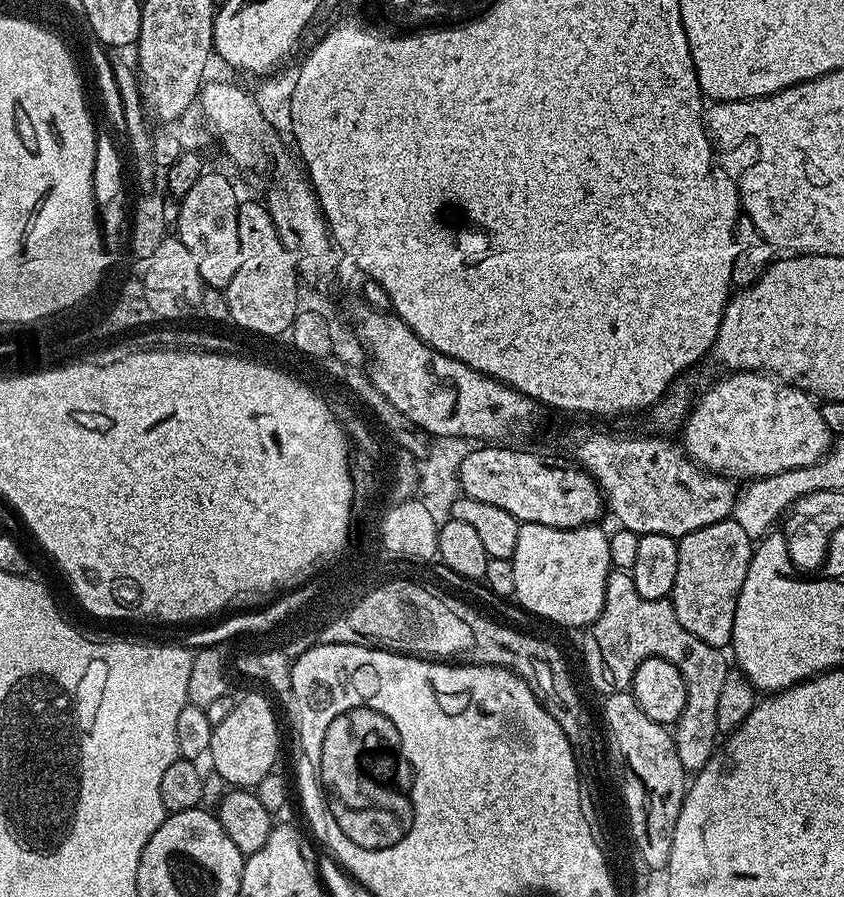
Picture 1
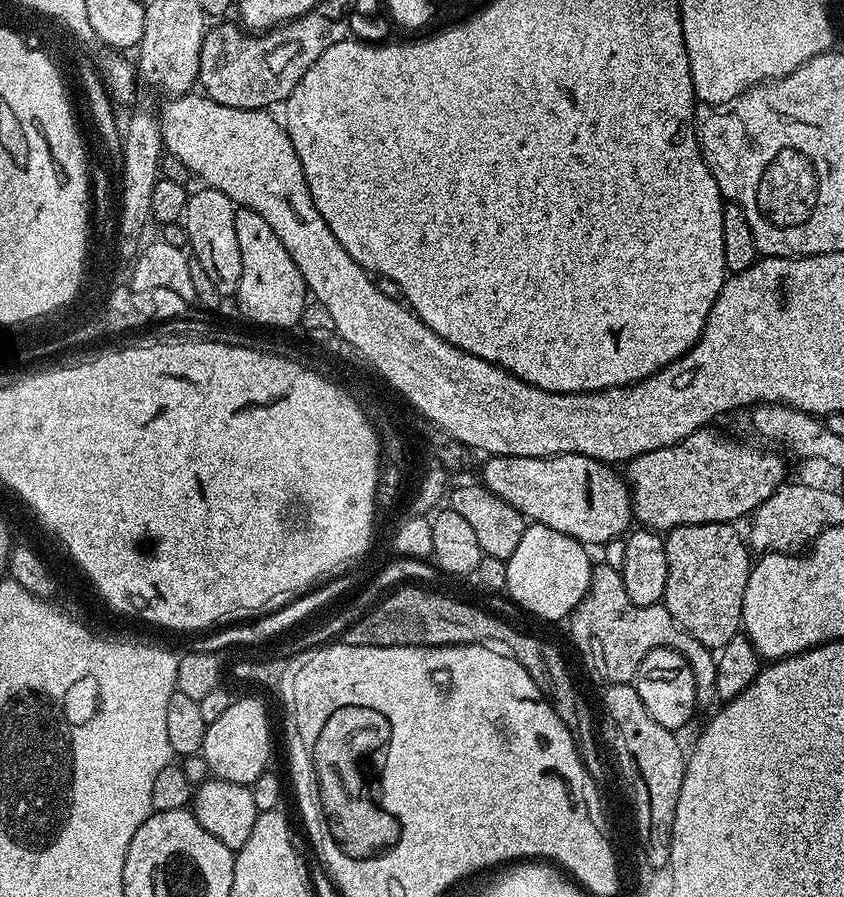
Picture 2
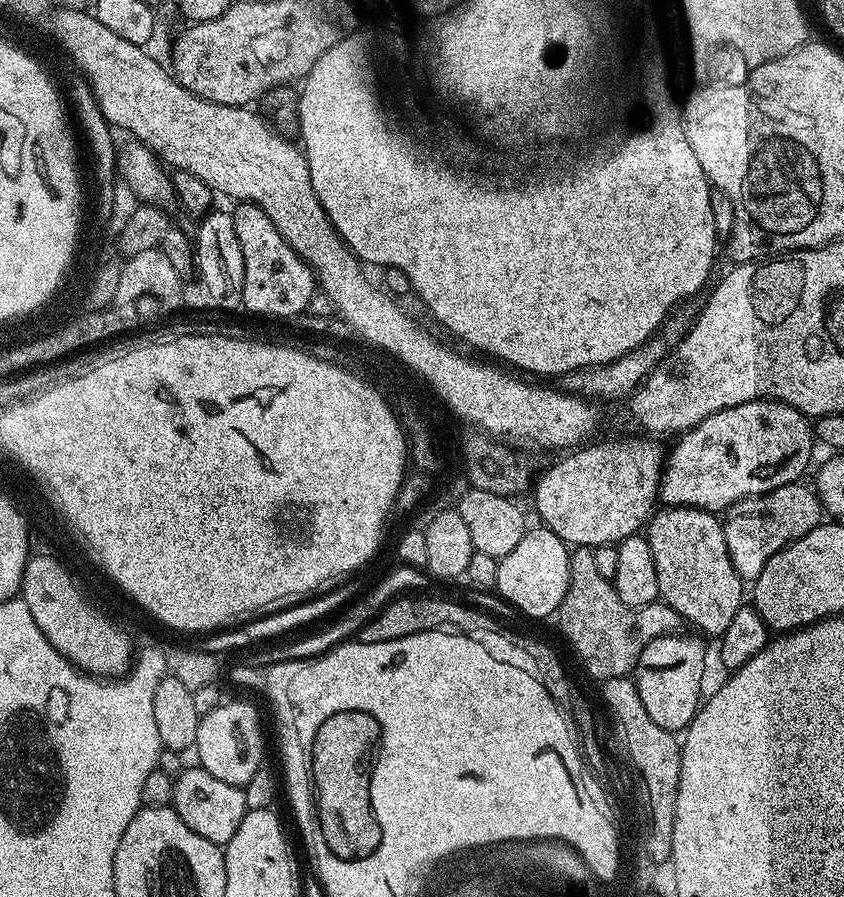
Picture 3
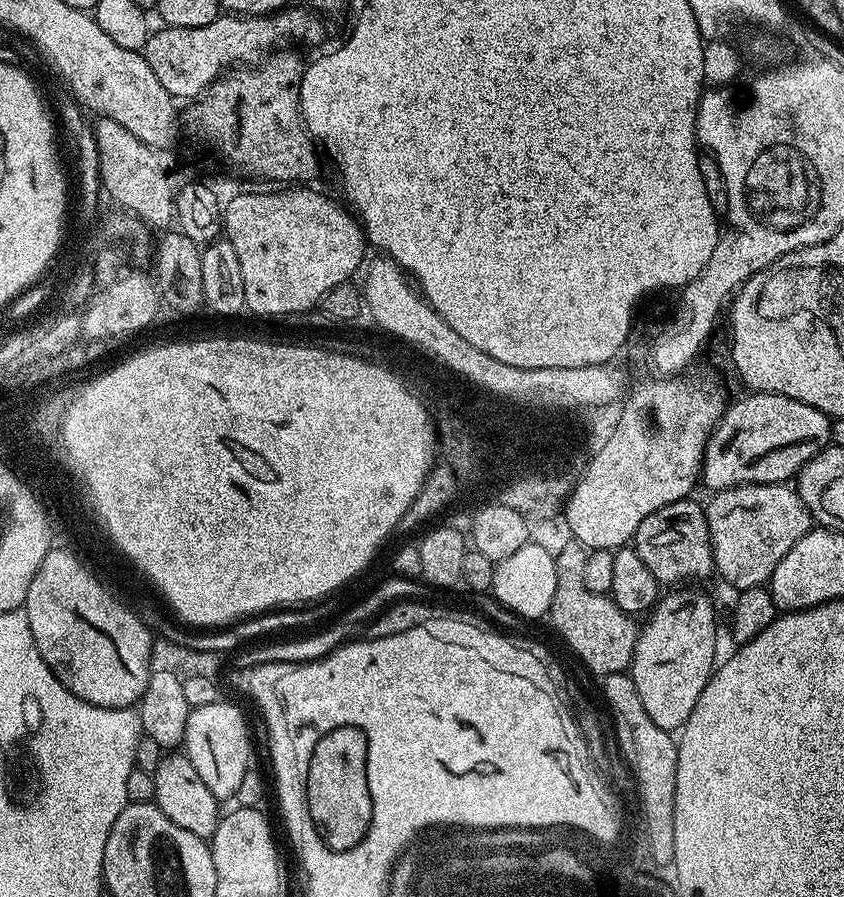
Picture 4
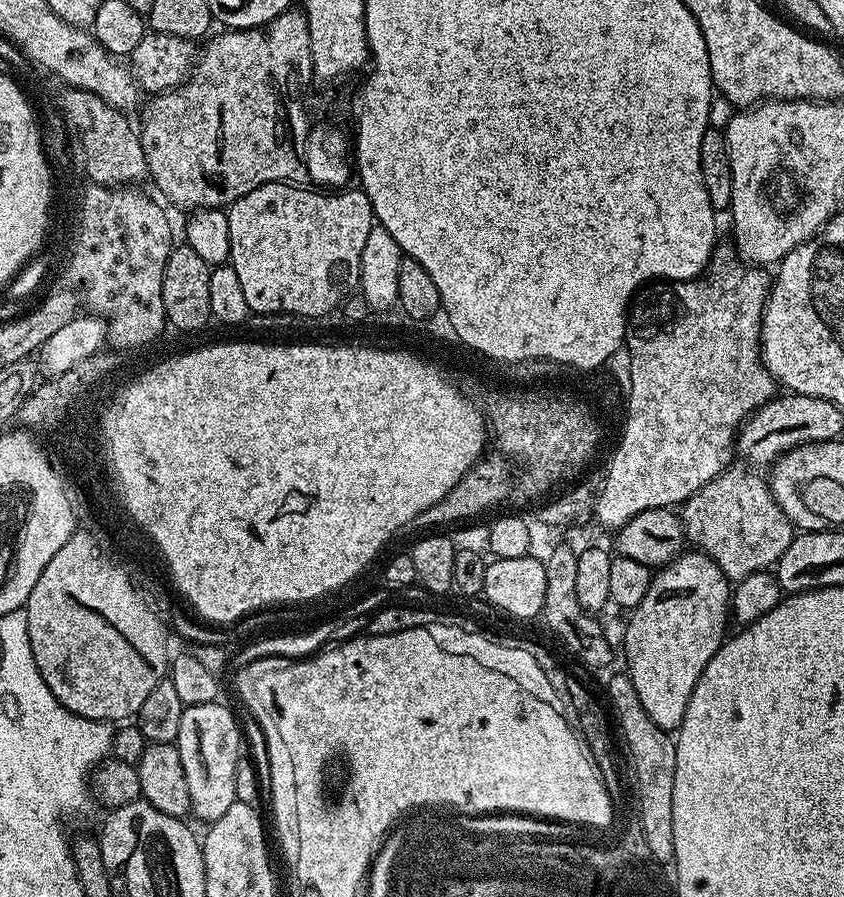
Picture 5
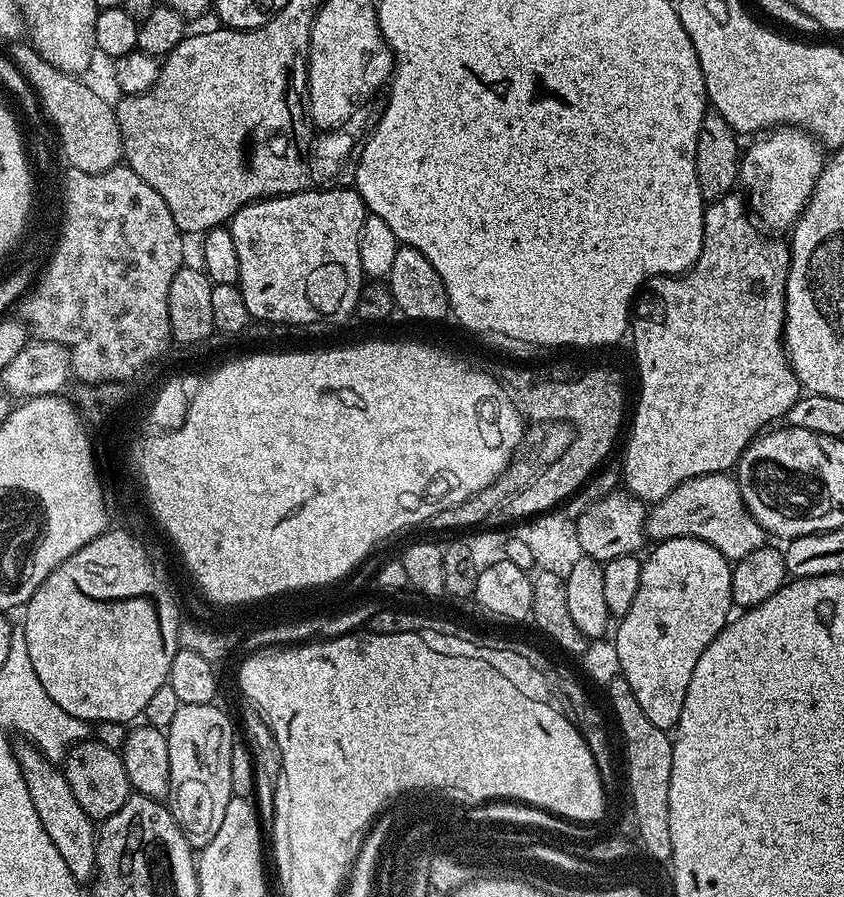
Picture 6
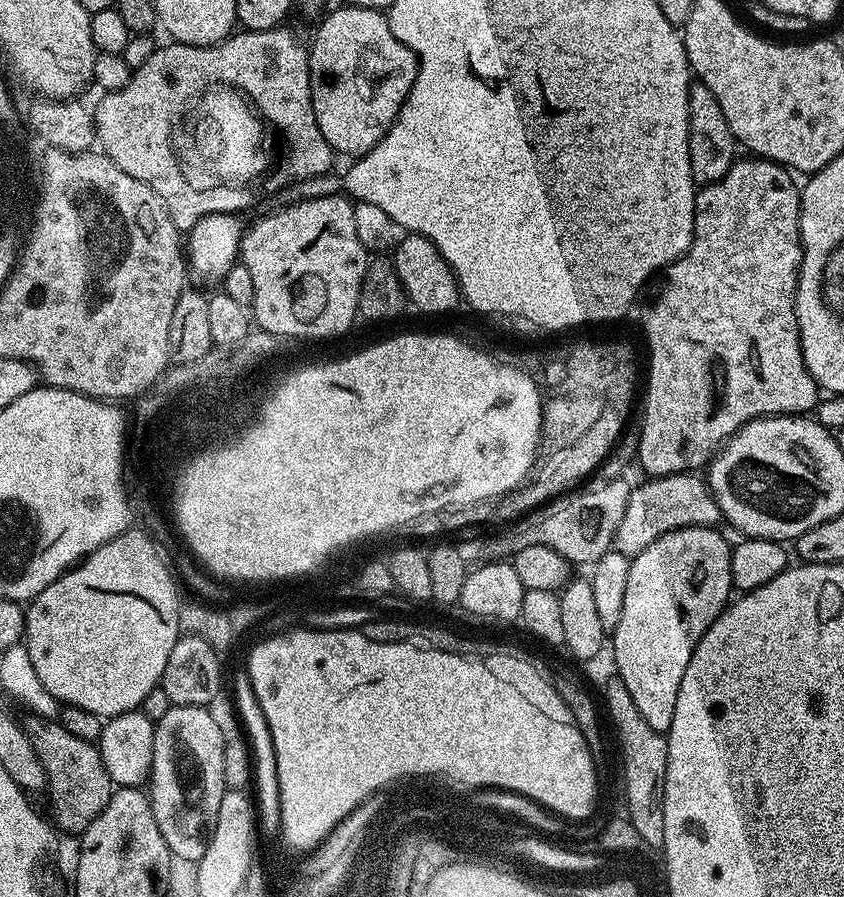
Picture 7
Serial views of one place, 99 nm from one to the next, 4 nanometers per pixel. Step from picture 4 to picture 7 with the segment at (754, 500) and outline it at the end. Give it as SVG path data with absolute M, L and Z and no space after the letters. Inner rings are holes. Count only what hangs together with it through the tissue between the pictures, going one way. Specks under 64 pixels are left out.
M675 472L673 476L657 476L645 481L645 484L637 483L633 487L626 514L622 514L622 522L616 531L615 551L631 558L642 554L642 550L646 550L650 542L662 538L662 534L670 530L690 526L711 528L721 523L720 507L712 497L712 491L708 488L707 479L703 475Z

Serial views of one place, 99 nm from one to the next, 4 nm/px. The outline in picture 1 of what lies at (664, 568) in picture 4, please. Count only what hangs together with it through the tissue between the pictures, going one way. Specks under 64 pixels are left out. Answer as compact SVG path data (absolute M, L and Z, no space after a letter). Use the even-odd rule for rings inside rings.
M731 518L722 522L714 522L710 526L702 526L702 530L694 530L678 540L678 574L674 577L674 586L670 597L674 606L674 614L678 614L678 622L694 634L694 638L702 638L710 646L724 650L732 643L734 630L734 610L738 606L738 594L742 590L742 582L746 582L746 570L750 570L750 558L754 542Z

